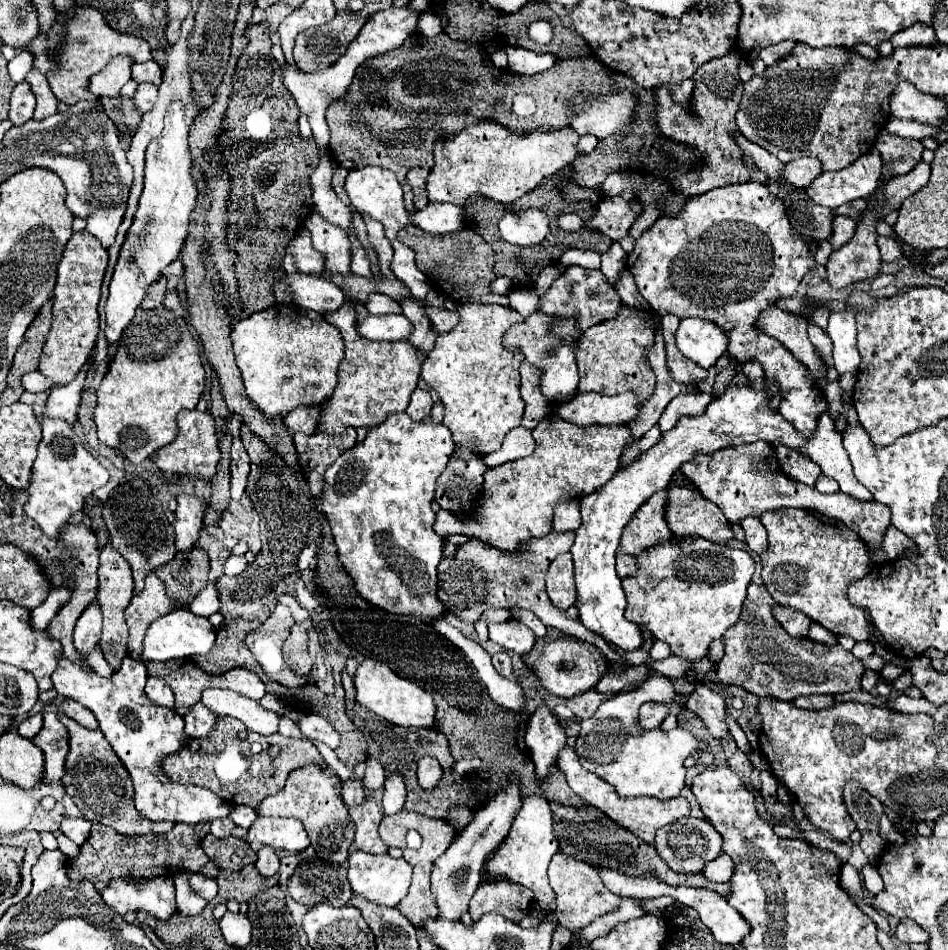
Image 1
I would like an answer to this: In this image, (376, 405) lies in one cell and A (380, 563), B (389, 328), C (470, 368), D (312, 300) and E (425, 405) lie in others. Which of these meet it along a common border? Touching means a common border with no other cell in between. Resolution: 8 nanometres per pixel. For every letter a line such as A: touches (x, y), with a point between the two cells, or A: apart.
A: touches (386, 419)
B: touches (376, 340)
C: touches (421, 365)
D: touches (339, 307)
E: touches (410, 397)

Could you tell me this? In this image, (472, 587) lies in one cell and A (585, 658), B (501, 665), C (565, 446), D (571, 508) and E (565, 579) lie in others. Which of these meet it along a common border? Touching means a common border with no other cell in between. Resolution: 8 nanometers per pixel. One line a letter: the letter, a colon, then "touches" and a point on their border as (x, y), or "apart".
A: touches (581, 639)
B: apart
C: touches (506, 551)
D: touches (563, 531)
E: touches (545, 586)

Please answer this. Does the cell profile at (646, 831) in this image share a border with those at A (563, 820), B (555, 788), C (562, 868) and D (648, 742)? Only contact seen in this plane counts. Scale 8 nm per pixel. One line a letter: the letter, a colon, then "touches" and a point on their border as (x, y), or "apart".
A: touches (620, 825)
B: touches (569, 784)
C: apart
D: touches (613, 785)

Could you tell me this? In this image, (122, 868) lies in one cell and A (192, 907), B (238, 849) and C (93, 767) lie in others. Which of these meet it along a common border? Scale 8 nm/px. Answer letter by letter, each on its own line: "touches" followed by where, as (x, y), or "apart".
A: touches (180, 872)
B: touches (203, 848)
C: touches (132, 835)

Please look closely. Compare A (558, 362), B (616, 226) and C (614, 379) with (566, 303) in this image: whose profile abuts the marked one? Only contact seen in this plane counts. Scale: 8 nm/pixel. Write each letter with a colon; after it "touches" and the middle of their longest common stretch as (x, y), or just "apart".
A: touches (562, 315)
B: apart
C: touches (604, 319)

